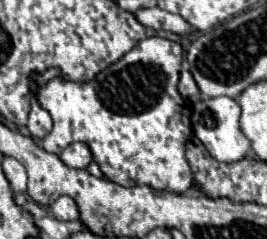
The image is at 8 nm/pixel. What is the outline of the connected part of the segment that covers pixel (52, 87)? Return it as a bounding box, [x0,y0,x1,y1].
[38,37,194,193]

